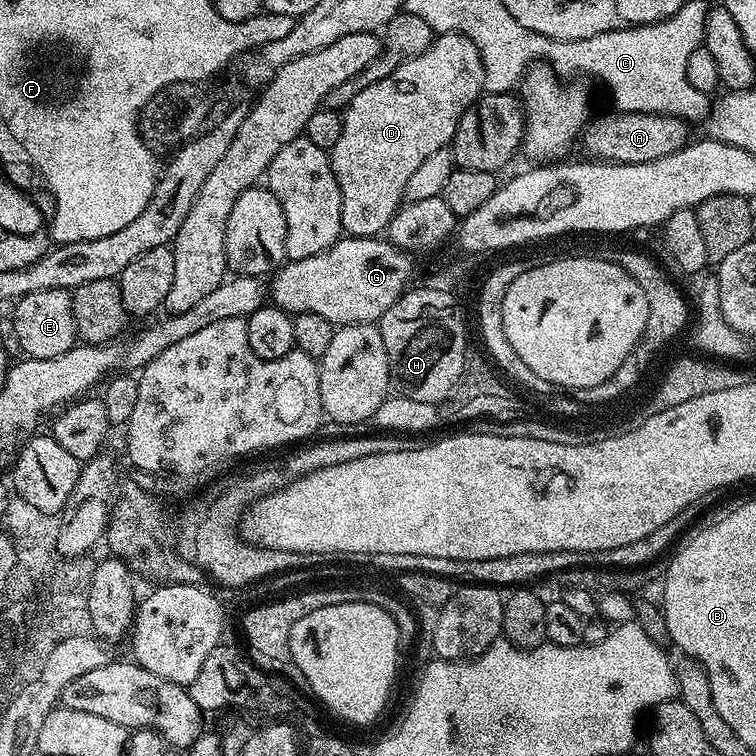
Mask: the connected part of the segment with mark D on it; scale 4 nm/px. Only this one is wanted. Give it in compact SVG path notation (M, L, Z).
M442 32L422 54L402 61L390 74L354 94L342 112L342 135L330 149L342 194L340 227L347 235L379 237L387 229L414 170L434 150L451 145L461 114L483 92L484 67L478 46L457 32Z

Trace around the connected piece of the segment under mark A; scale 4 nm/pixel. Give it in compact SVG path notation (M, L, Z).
M609 110L605 116L593 115L585 124L582 145L589 157L600 162L614 164L641 164L654 162L654 158L666 158L689 143L689 125L678 116L663 116L649 112L617 112Z

